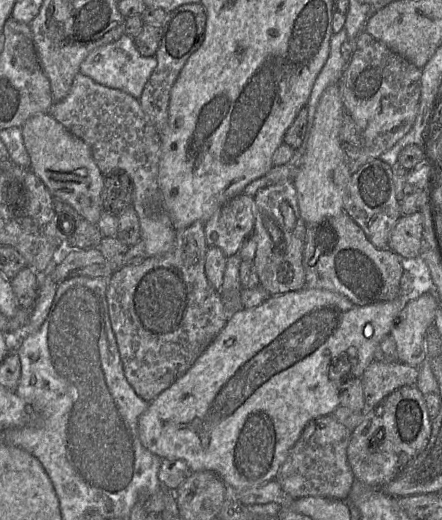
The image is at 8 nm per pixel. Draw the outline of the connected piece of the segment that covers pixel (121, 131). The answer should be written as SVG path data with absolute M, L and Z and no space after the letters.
M78 72L68 95L53 103L48 114L74 136L87 143L103 176L122 170L132 181L132 206L140 222L141 240L147 257L164 254L174 245L176 230L158 184L161 141L139 100L118 89L106 87Z

